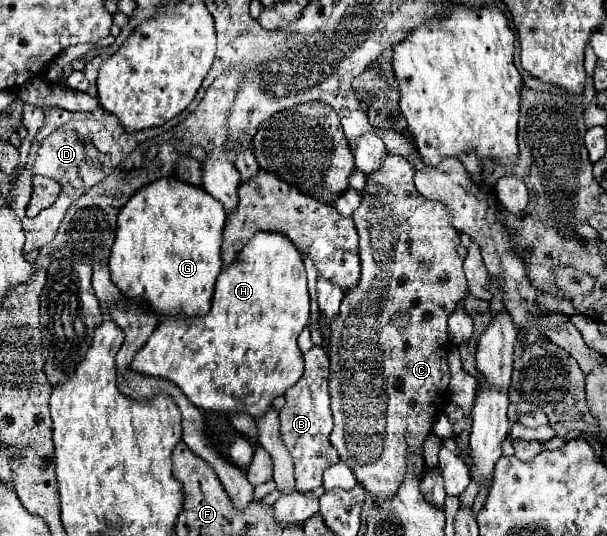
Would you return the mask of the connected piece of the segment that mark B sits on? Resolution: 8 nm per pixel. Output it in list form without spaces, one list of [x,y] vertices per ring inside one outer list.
[[[313,346],[305,354],[305,372],[297,384],[293,384],[285,392],[285,406],[281,408],[281,440],[295,462],[295,486],[299,492],[315,490],[321,486],[321,476],[325,468],[339,460],[337,450],[329,442],[329,434],[333,430],[333,418],[329,410],[329,358],[323,346]]]

